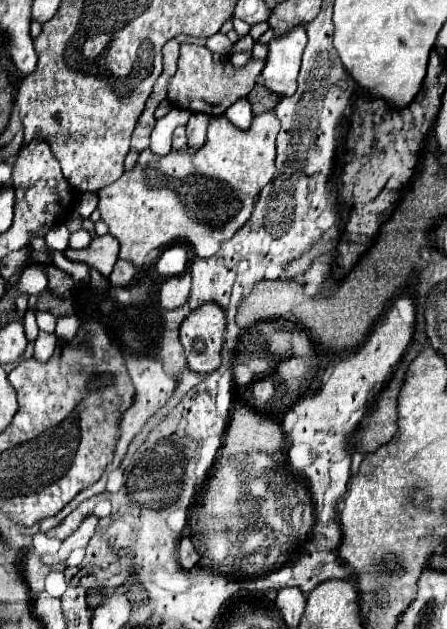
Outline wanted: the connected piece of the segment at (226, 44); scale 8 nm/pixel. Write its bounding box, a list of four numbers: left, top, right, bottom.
[206,33,232,55]

